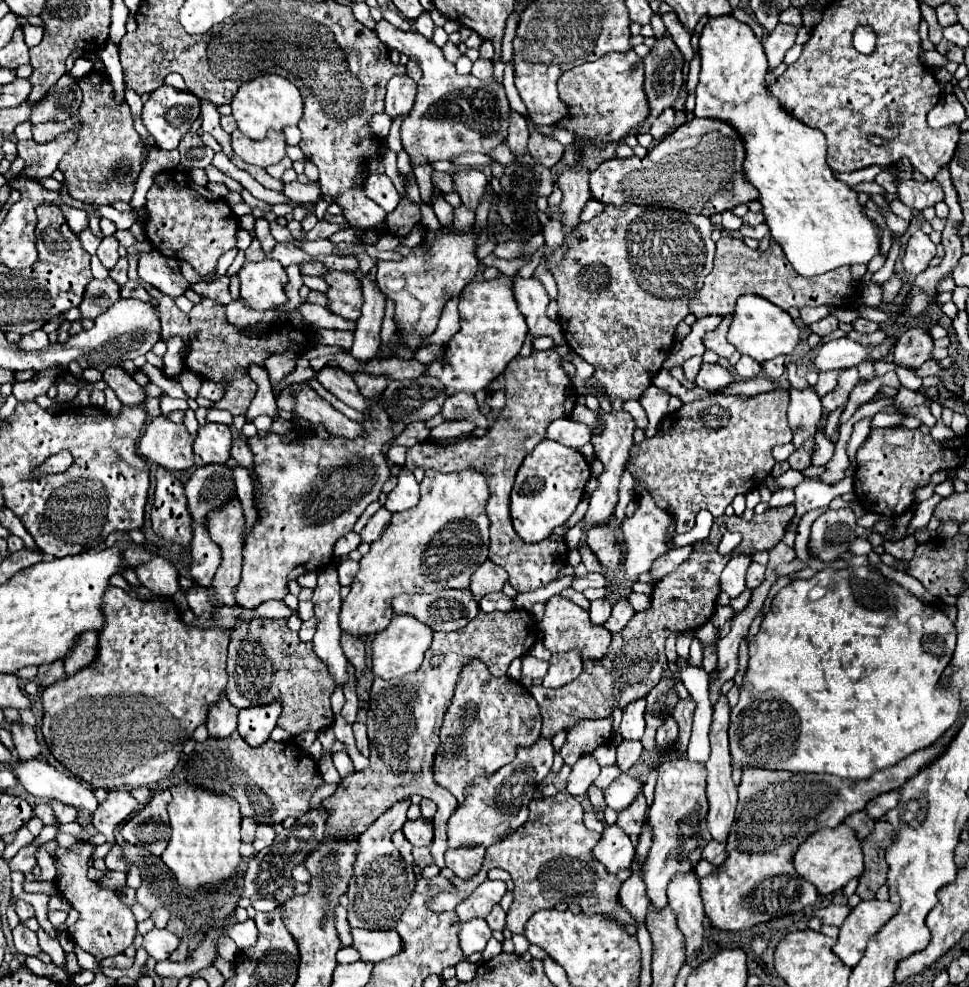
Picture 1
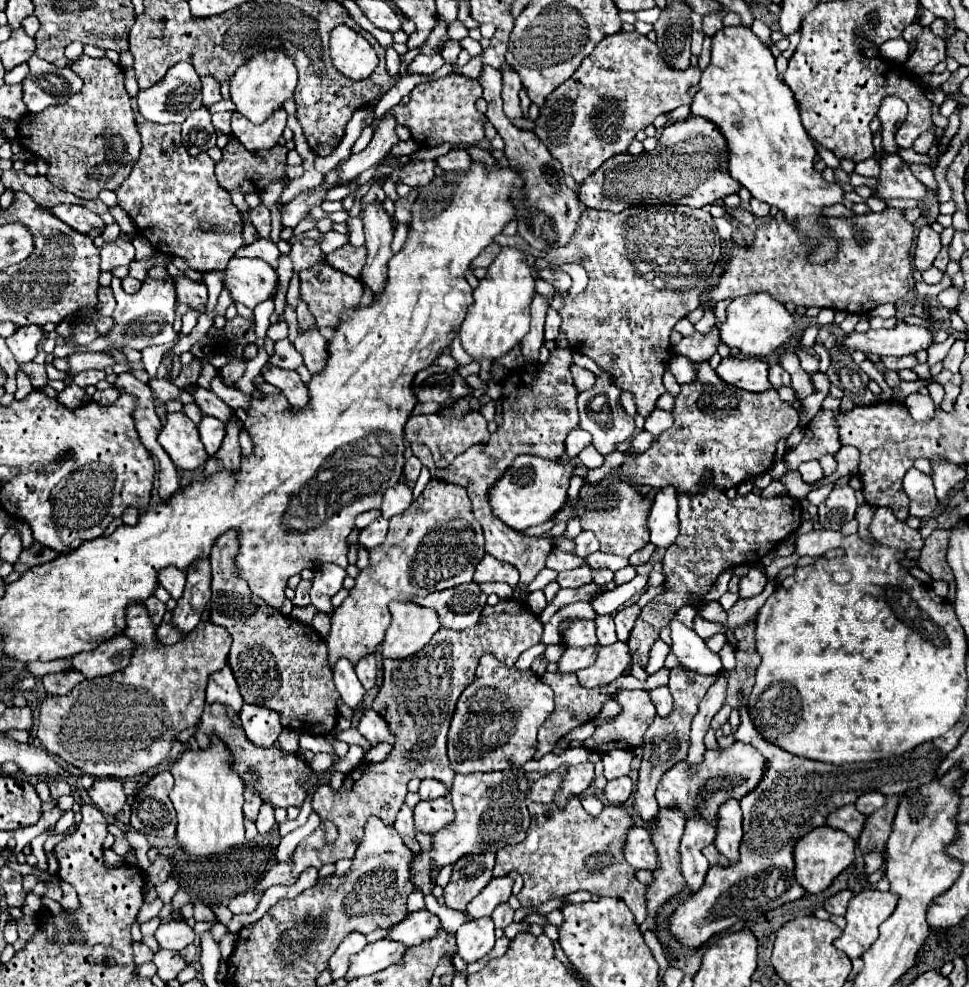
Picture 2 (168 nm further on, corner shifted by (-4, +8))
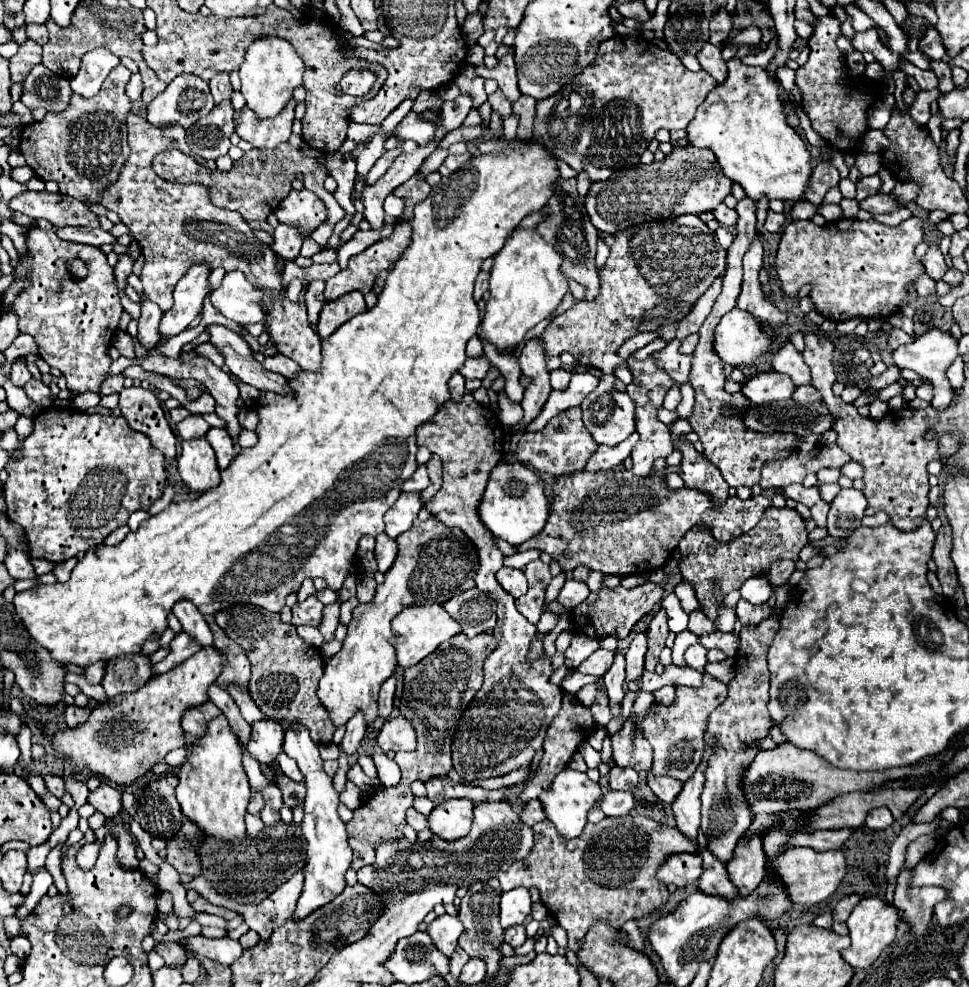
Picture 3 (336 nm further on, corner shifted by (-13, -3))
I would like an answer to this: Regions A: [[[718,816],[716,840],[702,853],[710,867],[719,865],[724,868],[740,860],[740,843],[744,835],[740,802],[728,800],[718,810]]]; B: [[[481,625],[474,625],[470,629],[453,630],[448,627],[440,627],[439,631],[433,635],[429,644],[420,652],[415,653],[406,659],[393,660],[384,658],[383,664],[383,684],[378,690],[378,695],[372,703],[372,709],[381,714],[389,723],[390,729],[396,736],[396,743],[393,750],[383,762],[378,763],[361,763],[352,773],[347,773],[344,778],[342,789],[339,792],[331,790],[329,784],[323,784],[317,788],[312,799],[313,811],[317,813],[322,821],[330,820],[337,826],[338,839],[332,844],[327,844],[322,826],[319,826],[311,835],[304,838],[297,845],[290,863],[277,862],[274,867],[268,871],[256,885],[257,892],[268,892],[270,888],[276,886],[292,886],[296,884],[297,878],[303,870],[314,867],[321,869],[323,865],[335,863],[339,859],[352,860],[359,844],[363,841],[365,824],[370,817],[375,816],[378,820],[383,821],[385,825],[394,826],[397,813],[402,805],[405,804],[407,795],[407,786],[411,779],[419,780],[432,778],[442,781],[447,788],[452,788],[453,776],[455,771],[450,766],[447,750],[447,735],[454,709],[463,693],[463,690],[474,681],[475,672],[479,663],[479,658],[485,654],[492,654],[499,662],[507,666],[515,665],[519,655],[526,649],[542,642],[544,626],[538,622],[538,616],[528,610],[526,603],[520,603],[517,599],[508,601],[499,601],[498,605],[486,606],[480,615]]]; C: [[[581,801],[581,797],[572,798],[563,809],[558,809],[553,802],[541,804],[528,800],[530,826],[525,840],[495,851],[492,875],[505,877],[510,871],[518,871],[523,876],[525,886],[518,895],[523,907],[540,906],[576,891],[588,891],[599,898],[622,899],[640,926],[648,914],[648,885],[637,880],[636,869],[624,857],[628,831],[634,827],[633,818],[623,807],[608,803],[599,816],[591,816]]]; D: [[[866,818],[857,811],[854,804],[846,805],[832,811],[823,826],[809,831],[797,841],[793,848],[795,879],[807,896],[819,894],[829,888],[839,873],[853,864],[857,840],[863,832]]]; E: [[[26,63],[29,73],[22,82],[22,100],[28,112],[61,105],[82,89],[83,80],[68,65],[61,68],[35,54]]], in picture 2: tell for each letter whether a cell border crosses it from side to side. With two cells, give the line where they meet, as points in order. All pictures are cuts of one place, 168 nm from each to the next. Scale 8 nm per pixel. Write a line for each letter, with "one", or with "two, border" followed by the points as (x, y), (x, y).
A: two, border (714, 844), (713, 846), (730, 863)
B: one
C: one
D: two, border (825, 824), (844, 830), (856, 841)
E: one

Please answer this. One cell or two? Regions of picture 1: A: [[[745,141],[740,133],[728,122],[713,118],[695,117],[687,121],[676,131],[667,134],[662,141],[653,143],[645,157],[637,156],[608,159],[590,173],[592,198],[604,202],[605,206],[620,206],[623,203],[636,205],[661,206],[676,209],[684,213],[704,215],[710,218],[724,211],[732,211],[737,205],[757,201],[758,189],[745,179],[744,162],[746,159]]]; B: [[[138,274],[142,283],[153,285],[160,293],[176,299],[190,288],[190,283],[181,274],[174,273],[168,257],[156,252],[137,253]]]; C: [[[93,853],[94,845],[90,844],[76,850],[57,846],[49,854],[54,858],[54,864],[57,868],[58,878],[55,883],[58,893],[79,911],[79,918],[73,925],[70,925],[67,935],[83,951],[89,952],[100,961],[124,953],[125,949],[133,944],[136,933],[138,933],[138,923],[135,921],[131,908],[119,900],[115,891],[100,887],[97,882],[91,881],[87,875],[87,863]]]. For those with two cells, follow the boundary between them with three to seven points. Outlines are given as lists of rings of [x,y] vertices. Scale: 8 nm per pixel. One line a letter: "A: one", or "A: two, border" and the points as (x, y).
A: one
B: one
C: one

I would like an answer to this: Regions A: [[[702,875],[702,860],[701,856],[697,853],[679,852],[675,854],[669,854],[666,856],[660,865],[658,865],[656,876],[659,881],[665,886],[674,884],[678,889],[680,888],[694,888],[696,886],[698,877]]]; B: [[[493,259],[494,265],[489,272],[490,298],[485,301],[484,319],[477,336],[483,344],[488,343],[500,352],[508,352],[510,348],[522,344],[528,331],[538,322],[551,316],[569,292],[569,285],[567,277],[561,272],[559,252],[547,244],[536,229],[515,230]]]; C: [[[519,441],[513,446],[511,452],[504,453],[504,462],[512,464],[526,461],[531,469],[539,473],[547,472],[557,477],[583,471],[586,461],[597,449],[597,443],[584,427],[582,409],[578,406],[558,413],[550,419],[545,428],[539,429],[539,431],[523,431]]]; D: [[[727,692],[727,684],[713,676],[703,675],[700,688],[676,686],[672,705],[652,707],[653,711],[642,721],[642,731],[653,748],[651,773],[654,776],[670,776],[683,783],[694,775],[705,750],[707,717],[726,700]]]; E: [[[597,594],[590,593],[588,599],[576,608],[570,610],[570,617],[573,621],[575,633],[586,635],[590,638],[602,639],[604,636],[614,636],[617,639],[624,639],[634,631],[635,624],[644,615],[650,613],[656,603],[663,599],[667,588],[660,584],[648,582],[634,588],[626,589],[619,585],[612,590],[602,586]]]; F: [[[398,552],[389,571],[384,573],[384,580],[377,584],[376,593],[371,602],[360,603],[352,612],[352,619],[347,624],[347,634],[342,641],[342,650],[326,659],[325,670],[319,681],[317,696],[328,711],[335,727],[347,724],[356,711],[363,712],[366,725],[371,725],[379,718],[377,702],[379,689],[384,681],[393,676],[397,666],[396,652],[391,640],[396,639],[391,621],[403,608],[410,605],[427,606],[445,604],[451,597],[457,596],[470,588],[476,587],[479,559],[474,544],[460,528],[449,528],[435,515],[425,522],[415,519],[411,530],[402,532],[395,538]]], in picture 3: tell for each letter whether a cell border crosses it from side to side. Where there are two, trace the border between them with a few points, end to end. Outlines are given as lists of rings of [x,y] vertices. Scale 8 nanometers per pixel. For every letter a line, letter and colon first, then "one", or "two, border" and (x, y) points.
A: one
B: one
C: one
D: one
E: one
F: one

